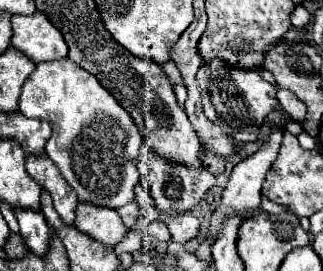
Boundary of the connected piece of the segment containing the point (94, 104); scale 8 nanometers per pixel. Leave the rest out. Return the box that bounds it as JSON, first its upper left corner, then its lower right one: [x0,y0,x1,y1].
[20,58,144,210]

